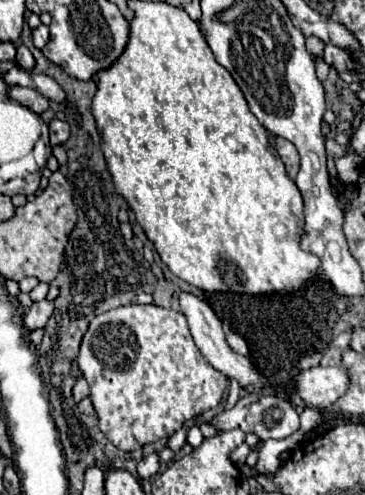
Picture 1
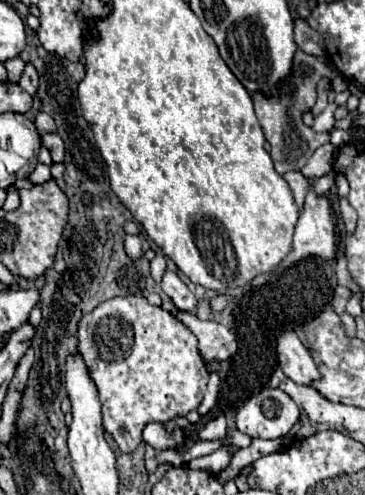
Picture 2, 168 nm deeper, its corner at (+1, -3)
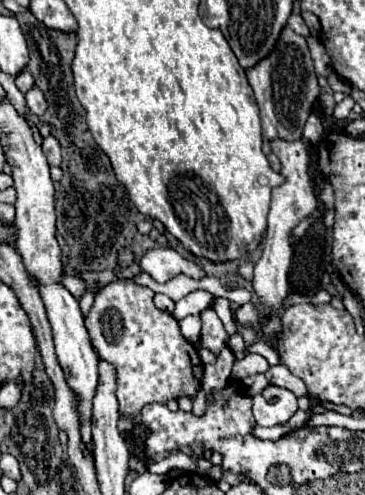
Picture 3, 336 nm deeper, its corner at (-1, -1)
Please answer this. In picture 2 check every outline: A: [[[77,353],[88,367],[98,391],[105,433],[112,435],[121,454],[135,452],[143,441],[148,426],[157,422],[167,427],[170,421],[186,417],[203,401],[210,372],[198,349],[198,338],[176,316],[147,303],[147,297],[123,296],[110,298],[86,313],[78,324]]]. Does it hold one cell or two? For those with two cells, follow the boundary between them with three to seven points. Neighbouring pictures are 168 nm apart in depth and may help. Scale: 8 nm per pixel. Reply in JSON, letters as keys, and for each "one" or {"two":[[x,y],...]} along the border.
{"A":"one"}

